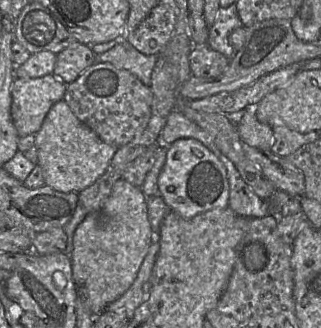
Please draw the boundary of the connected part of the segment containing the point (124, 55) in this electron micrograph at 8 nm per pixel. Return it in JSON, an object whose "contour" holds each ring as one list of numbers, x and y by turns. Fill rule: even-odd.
{"contour":[[121,40,112,49,97,55,96,60,129,71,149,87,157,58,158,55,144,55,125,40]]}

